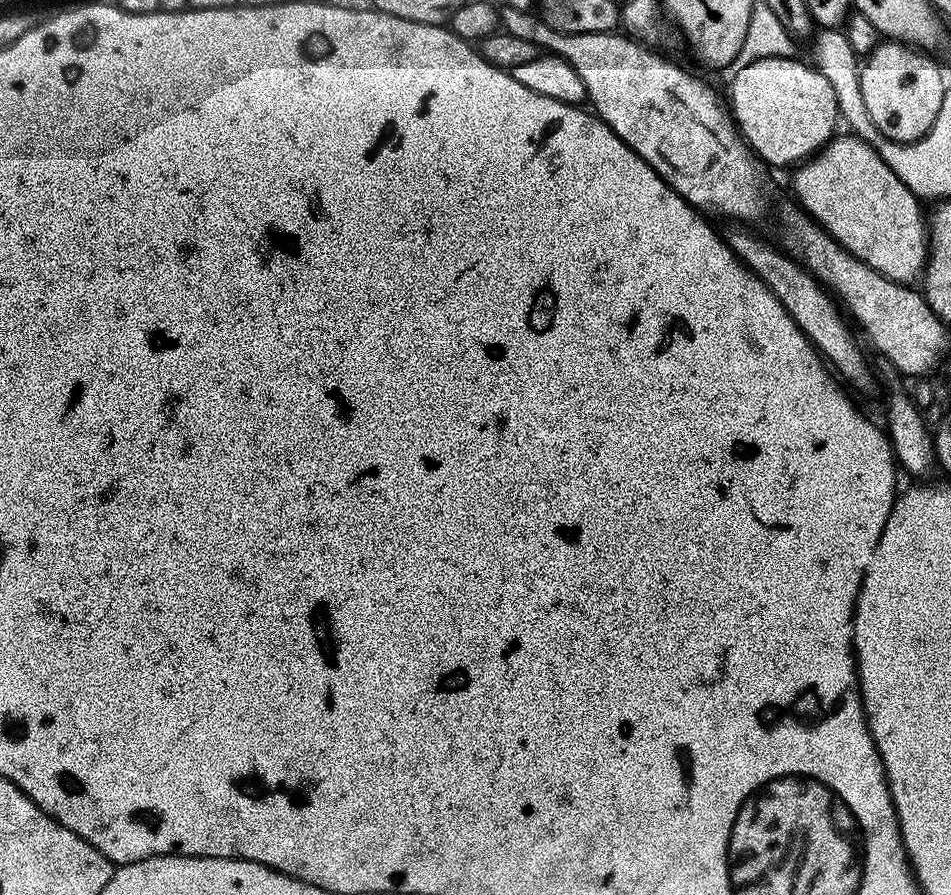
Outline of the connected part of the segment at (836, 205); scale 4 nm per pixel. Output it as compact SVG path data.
M851 134L837 135L819 155L809 159L807 162L801 163L799 167L795 169L795 172L796 196L800 199L801 206L805 208L801 209L803 209L811 219L815 220L824 231L829 232L850 255L858 258L866 266L878 270L883 276L899 284L915 285L917 283L915 280L917 279L917 281L919 281L921 277L925 275L928 266L928 257L930 255L930 224L926 219L926 212L924 216L923 210L920 209L920 204L922 205L921 197L914 195L906 186L906 182L902 182L902 178L898 178L898 174L894 174L894 170L890 170L890 166L886 166L886 162L882 162L882 158L877 154L876 149L873 148L871 144Z

